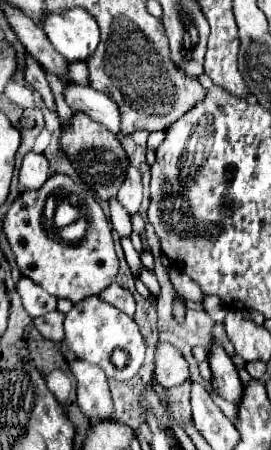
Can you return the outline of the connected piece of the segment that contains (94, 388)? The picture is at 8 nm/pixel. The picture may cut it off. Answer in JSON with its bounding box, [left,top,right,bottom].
[70,358,114,422]

